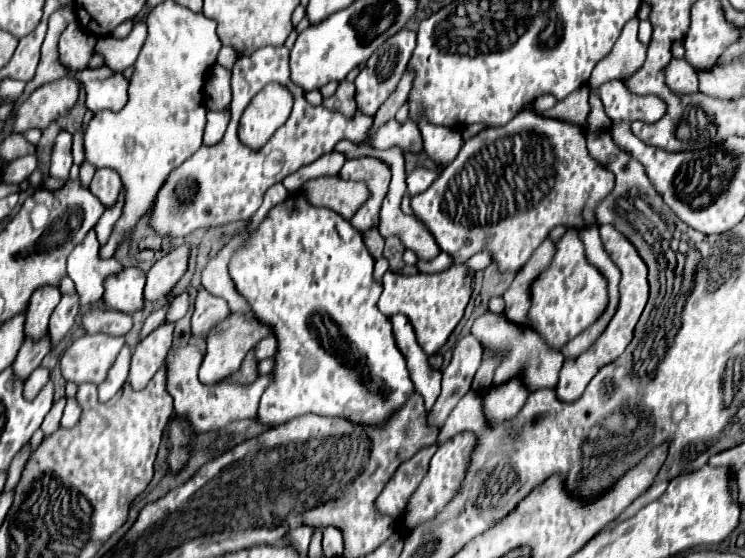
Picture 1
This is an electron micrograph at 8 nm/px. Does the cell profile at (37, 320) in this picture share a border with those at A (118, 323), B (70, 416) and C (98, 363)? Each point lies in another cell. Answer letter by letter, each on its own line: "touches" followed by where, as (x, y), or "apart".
A: apart
B: apart
C: apart

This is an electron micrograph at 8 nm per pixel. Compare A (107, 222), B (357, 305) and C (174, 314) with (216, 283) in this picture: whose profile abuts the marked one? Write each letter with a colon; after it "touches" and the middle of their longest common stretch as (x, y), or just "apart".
A: apart
B: touches (231, 280)
C: apart

